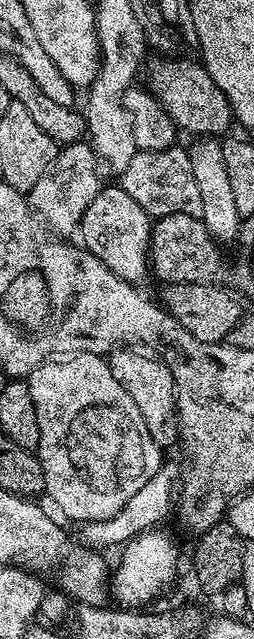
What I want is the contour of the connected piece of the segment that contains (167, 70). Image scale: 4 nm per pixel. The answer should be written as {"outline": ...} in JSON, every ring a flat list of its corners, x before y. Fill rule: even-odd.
{"outline":[[161,57,149,65,147,89,161,104,162,110,174,122,178,130,199,129,207,135,225,135,235,118,231,103,211,79,200,60,176,61,173,57]]}

